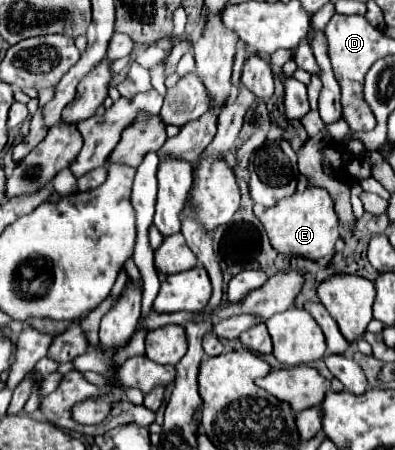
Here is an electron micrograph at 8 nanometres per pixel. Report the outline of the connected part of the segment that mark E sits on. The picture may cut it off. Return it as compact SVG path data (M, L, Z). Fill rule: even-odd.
M308 186L304 192L296 192L290 198L280 200L276 206L268 208L260 222L264 224L270 244L286 256L302 256L310 260L320 260L334 254L334 246L340 238L340 220L334 210L334 202L324 188Z

